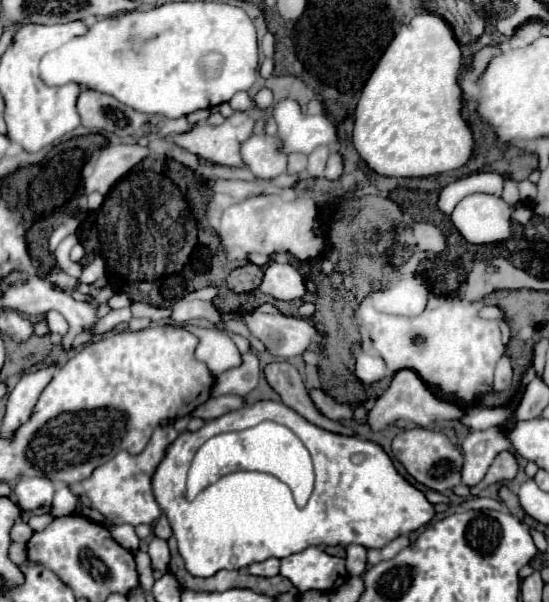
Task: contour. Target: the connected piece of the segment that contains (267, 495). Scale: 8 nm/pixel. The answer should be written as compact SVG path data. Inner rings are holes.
M257 401L249 407L241 407L239 411L231 411L219 419L207 421L199 431L195 433L181 433L167 449L165 459L159 463L155 475L153 475L153 493L163 509L165 515L169 515L169 523L173 527L173 535L179 545L179 553L185 561L185 567L195 577L211 577L219 569L241 569L249 567L255 561L263 561L269 557L287 557L291 553L299 553L311 545L351 545L359 543L363 547L385 547L395 537L409 535L417 531L419 527L427 525L435 515L435 505L425 497L421 489L411 485L393 465L391 457L383 451L383 447L375 441L361 439L357 435L343 435L325 431L305 417L301 417L291 407L283 405L281 401ZM261 421L275 421L291 429L301 443L307 447L313 459L315 469L315 489L311 493L309 503L299 509L293 503L291 489L281 483L279 479L273 479L271 475L257 473L257 471L239 471L237 475L225 475L219 479L219 483L211 485L207 491L203 491L195 501L187 501L186 482L188 470L193 460L195 451L211 437L227 431L241 431L249 429L253 425L259 425Z

